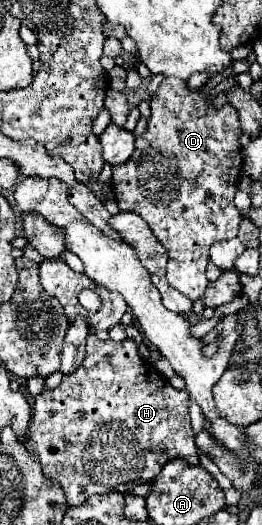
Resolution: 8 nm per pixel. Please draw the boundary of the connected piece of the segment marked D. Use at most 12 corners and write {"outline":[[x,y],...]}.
{"outline":[[183,79],[113,167],[123,211],[169,251],[197,299],[217,239],[237,237],[243,171],[233,107]]}

